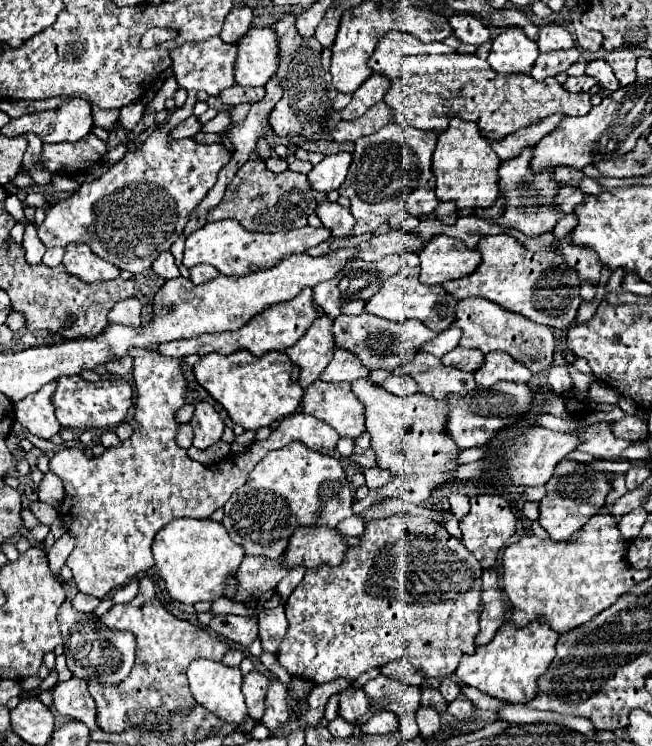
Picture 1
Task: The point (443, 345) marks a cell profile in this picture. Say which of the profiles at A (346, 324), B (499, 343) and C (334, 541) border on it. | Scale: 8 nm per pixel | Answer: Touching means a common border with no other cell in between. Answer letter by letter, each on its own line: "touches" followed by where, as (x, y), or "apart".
A: touches (427, 341)
B: touches (460, 330)
C: apart

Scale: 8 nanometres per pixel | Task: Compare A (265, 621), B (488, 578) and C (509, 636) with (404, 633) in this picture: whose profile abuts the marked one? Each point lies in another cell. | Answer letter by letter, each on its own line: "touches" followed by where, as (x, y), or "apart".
A: touches (286, 629)
B: touches (480, 609)
C: touches (462, 657)

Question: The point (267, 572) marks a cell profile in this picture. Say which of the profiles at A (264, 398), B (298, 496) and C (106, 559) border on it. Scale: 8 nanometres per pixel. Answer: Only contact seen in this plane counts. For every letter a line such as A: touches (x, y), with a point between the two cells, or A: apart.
A: apart
B: touches (263, 556)
C: apart

